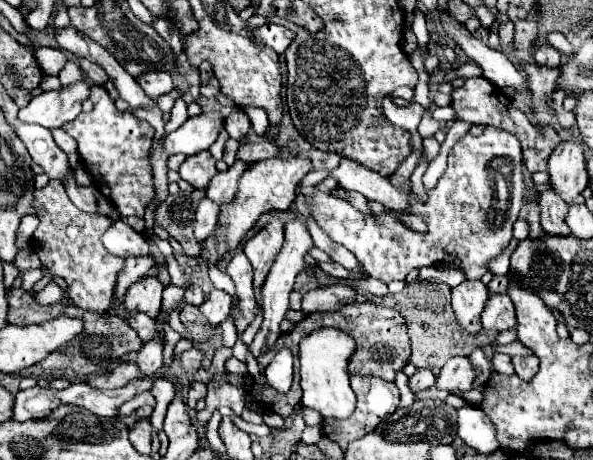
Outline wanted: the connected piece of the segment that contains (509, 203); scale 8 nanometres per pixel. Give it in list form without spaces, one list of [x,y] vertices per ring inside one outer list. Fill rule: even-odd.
[[[390,98],[384,100],[384,116],[398,128],[410,132],[410,156],[388,176],[390,184],[408,194],[410,206],[406,210],[386,210],[384,214],[372,216],[354,208],[350,202],[340,200],[332,194],[314,192],[308,198],[310,214],[316,218],[320,228],[336,242],[346,246],[358,262],[368,270],[372,278],[382,282],[404,280],[408,272],[438,262],[458,266],[468,280],[482,278],[488,272],[488,262],[498,258],[512,240],[512,224],[518,220],[522,206],[526,204],[526,182],[522,168],[522,148],[518,138],[498,126],[486,126],[480,136],[466,134],[448,154],[448,168],[440,176],[432,190],[426,190],[426,200],[420,202],[412,192],[412,172],[420,160],[420,134],[418,122],[424,116],[420,104],[408,108],[394,106]],[[402,214],[420,216],[428,232],[414,232],[404,226],[398,218]]]

